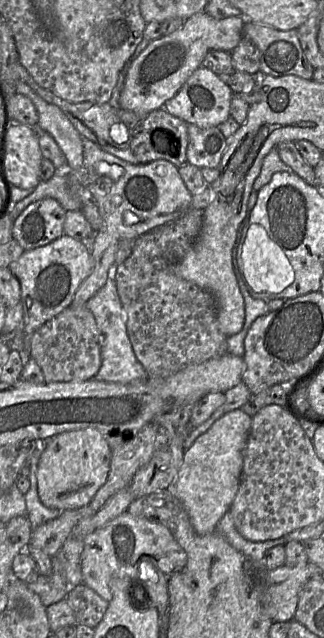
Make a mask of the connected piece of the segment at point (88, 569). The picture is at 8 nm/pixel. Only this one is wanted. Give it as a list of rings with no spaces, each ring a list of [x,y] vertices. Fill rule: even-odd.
[[[125,512],[84,538],[84,548],[80,555],[83,584],[110,602],[112,599],[110,580],[129,578],[137,581],[141,561],[149,561],[164,575],[170,575],[173,571],[185,567],[187,554],[169,528]]]

